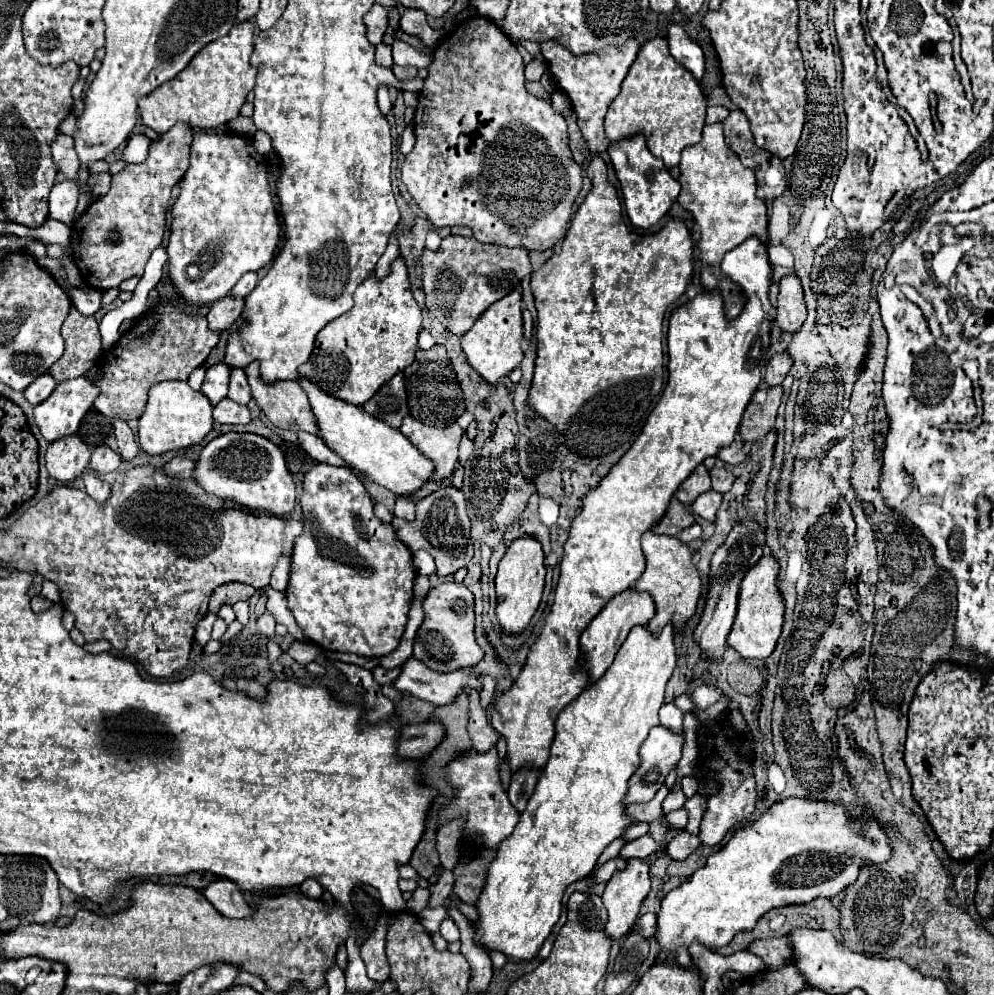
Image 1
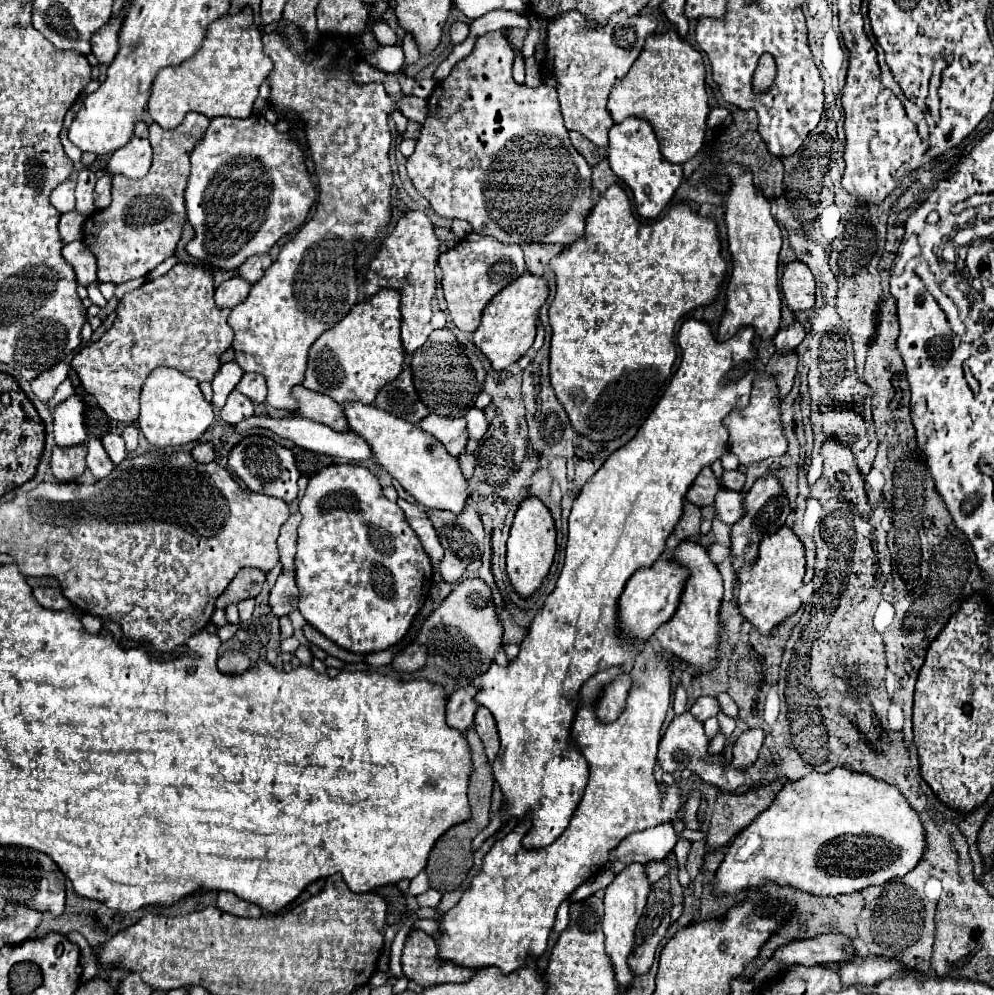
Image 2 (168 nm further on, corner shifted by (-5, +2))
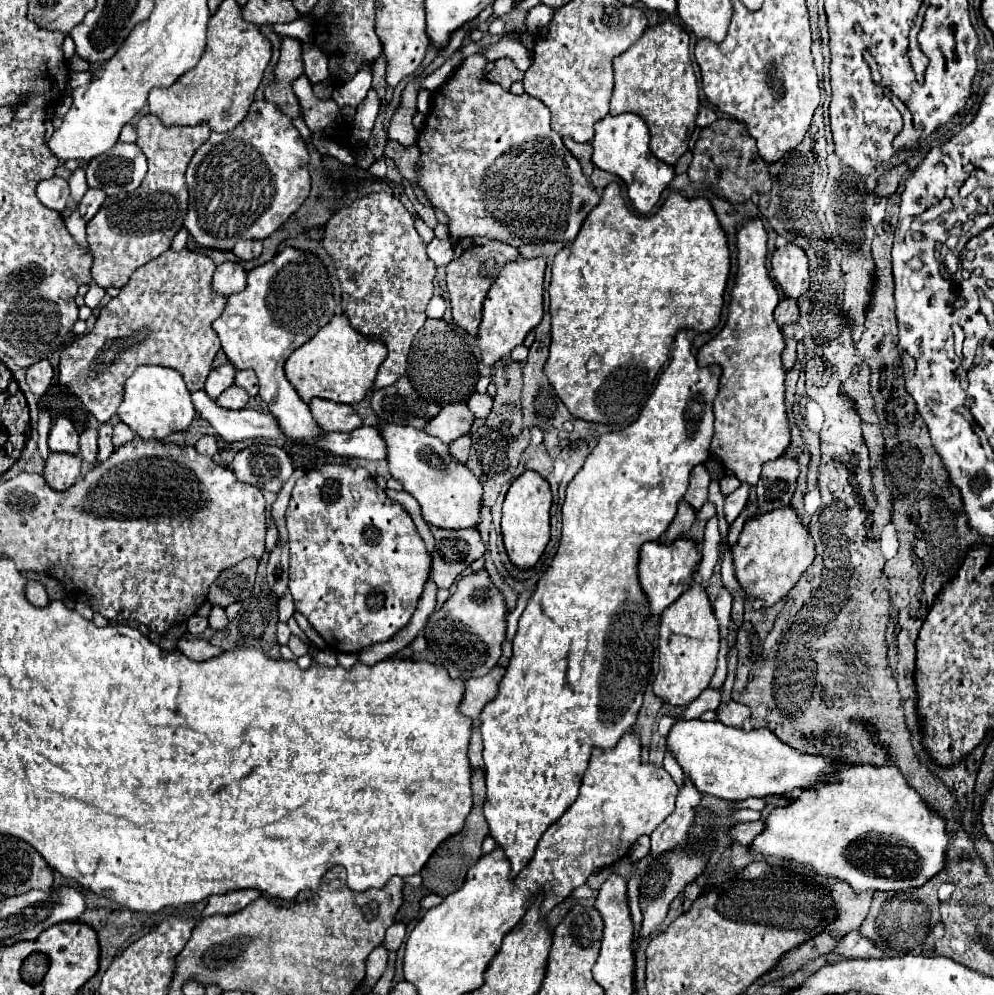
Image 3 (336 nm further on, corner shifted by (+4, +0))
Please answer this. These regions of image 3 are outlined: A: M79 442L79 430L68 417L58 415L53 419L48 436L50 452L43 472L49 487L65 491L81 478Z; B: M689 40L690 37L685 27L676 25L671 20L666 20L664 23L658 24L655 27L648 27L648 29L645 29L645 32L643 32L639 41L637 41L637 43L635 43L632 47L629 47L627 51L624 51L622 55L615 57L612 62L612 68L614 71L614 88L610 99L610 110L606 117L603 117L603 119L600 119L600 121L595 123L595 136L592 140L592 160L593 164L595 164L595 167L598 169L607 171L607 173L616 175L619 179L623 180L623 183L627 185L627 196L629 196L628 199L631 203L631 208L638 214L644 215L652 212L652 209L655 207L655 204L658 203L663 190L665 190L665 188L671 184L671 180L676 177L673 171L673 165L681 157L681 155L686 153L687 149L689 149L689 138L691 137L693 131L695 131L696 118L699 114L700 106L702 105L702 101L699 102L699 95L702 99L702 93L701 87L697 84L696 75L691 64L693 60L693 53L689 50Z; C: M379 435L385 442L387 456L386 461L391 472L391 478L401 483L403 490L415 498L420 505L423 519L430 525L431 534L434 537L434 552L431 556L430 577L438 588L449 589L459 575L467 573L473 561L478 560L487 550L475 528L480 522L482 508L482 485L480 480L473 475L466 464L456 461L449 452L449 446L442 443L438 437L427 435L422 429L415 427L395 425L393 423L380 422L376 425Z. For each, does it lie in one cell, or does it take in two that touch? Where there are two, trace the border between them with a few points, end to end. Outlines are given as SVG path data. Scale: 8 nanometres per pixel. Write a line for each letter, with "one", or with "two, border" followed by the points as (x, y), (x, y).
A: two, border (50, 452), (57, 451), (61, 454), (69, 453), (79, 456)
B: two, border (608, 114), (615, 115), (625, 111), (637, 114), (649, 131), (650, 150), (672, 166)
C: two, border (430, 526), (435, 524), (456, 529), (474, 527)

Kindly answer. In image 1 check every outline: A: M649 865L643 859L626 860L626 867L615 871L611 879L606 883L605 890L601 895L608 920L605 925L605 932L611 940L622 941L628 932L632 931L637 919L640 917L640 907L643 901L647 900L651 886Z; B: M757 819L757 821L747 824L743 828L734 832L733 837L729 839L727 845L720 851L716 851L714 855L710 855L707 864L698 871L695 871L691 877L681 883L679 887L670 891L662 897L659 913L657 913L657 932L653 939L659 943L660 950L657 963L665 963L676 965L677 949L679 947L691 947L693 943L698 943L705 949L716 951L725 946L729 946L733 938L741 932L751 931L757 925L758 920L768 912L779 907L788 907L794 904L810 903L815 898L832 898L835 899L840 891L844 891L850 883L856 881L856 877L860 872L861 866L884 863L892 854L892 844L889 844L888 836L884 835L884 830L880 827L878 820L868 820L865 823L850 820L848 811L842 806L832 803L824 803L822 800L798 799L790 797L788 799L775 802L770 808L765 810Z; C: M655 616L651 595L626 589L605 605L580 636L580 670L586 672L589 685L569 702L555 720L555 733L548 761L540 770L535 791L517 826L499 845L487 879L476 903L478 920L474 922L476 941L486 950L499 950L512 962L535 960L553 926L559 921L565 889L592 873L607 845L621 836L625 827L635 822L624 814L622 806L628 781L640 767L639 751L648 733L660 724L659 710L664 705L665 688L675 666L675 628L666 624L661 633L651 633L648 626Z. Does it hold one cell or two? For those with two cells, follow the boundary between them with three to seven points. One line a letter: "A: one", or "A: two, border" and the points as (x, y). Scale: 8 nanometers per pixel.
A: one
B: one
C: two, border (647, 626), (637, 624), (628, 633), (618, 648), (612, 662), (589, 685)

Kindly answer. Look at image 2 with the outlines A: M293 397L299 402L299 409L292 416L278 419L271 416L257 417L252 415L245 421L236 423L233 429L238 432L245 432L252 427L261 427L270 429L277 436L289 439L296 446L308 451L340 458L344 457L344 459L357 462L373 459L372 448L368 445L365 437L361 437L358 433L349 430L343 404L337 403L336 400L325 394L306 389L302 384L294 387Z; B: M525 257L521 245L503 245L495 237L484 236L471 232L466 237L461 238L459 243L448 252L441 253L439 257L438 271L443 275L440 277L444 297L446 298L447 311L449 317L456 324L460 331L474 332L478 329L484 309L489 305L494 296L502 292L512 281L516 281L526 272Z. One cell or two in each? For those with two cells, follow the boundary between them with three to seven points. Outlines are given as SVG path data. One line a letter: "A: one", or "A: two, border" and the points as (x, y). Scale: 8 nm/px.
A: two, border (294, 414), (322, 422), (335, 430), (348, 430)
B: one

